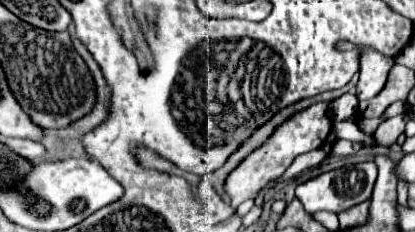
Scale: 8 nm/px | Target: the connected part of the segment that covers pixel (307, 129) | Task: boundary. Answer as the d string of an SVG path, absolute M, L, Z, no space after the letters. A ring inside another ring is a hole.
M316 103L302 113L296 113L284 125L280 125L276 129L276 133L272 135L272 139L268 139L260 149L256 149L252 155L248 155L242 161L242 165L234 173L230 173L230 177L226 181L226 191L230 195L231 206L236 209L246 199L254 199L256 191L262 191L264 187L278 181L298 155L322 147L326 143L330 131L332 131L332 119L328 113L328 103ZM254 181L266 181L266 183L254 183Z

